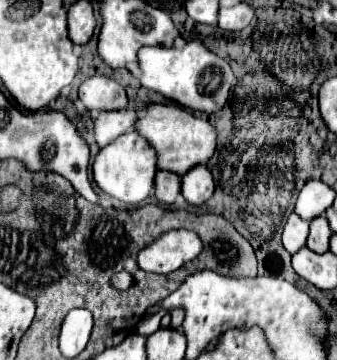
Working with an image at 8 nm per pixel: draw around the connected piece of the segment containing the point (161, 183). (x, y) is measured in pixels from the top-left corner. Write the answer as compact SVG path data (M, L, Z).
M159 171L157 183L155 183L155 197L161 203L171 205L171 203L175 203L179 193L181 193L181 177L171 171Z

